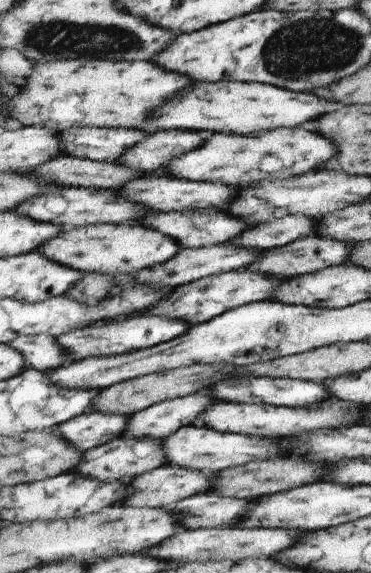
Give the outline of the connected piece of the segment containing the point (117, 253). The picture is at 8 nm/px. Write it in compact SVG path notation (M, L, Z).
M84 225L63 230L54 239L36 247L36 253L44 255L48 261L70 267L74 271L85 273L112 273L119 275L136 275L140 269L160 265L172 259L178 252L178 244L170 237L160 235L158 231L136 225Z

